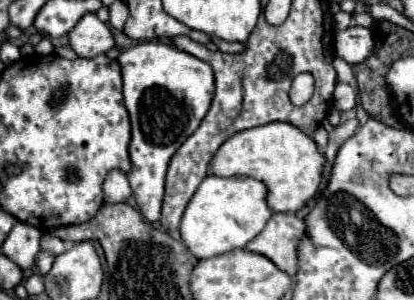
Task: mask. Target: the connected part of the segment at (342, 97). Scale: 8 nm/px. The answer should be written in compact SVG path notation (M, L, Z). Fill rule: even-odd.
M338 83L334 91L334 107L338 111L348 111L354 109L356 105L356 91L348 83Z

